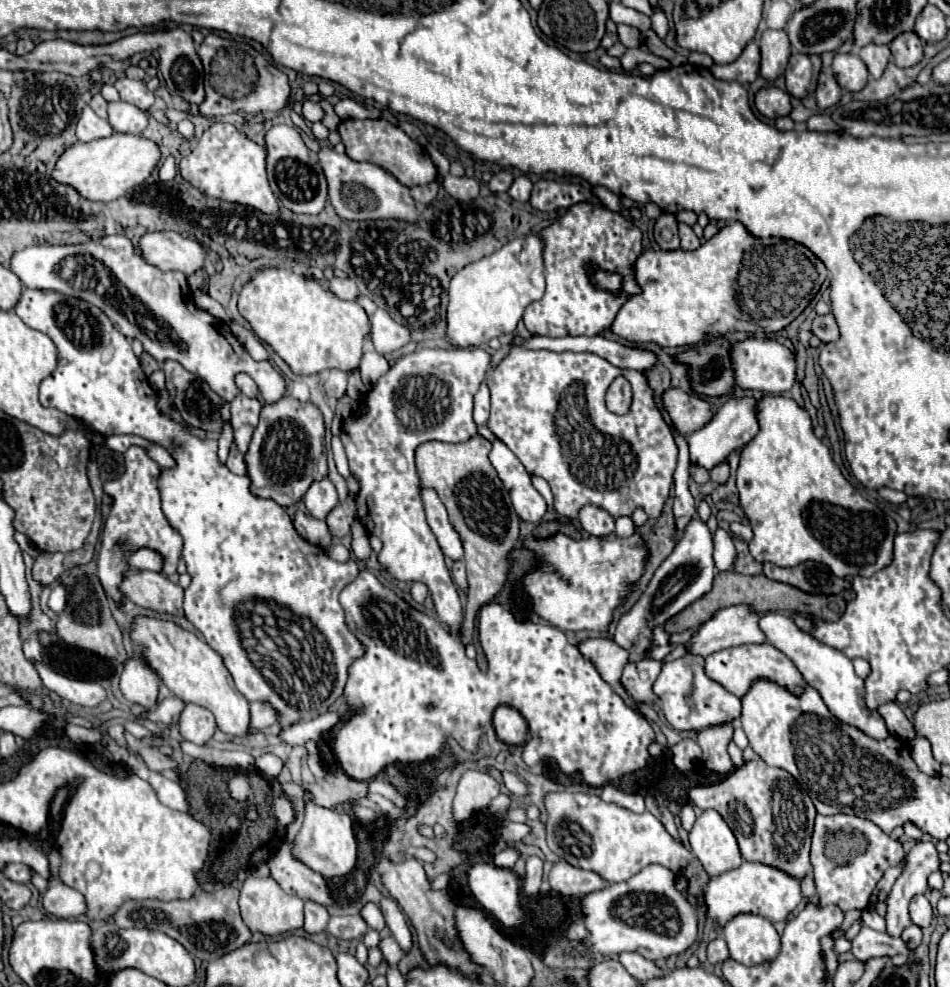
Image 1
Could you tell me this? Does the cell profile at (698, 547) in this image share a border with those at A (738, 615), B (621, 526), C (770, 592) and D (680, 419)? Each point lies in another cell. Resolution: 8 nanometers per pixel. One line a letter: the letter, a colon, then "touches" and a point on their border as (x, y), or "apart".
A: apart
B: apart
C: touches (692, 602)
D: apart

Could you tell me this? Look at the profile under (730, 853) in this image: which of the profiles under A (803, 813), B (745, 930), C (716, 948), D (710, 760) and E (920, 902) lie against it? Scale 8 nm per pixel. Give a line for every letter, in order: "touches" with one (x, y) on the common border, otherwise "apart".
A: touches (730, 829)
B: apart
C: apart
D: apart
E: apart

